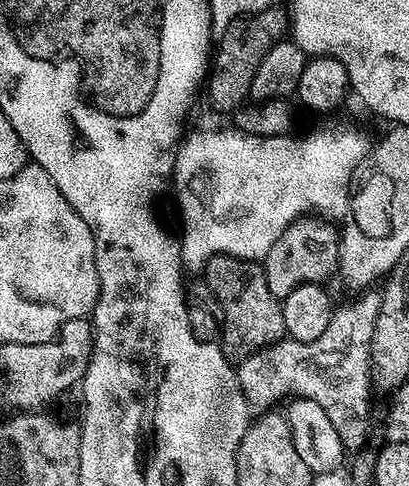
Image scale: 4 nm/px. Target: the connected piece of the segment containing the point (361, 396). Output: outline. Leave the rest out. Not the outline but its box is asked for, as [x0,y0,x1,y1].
[236,289,382,452]

